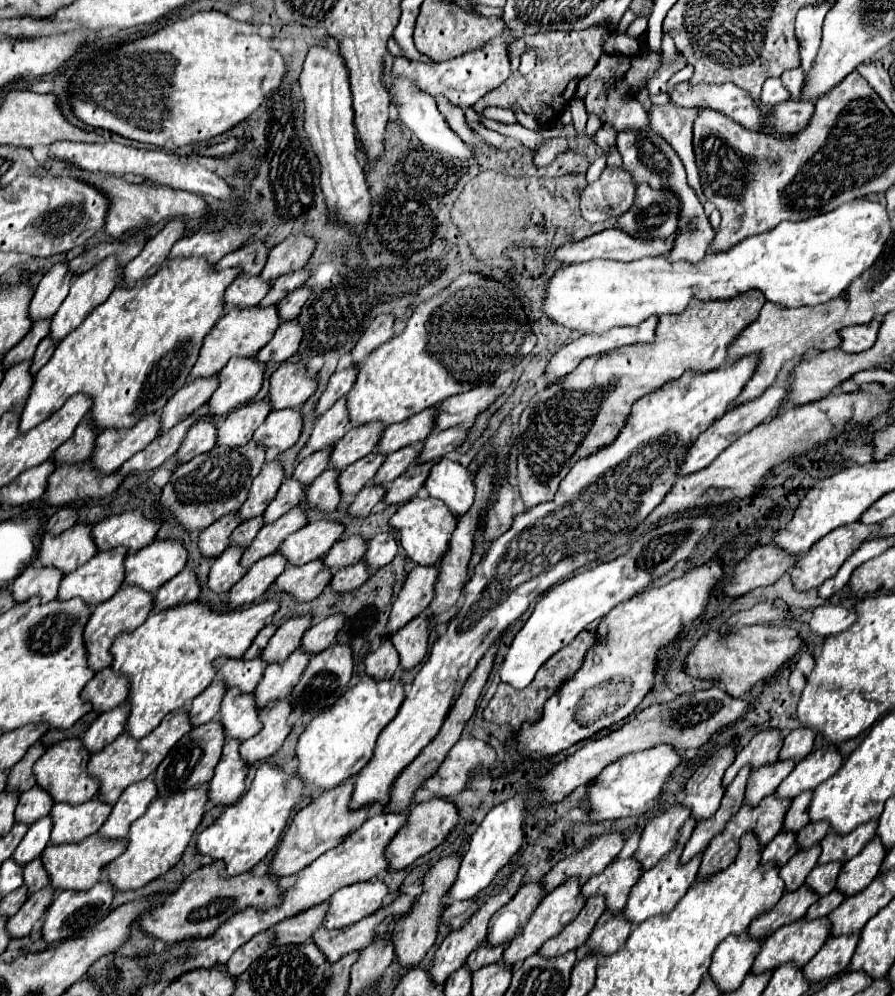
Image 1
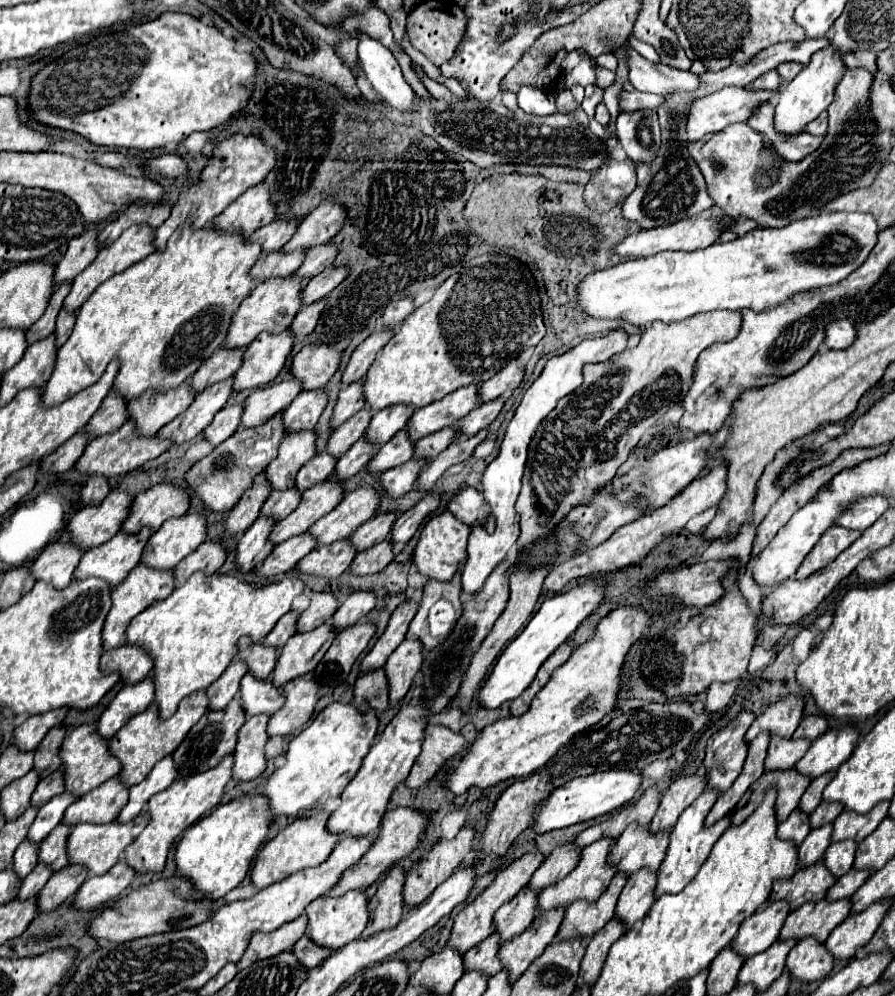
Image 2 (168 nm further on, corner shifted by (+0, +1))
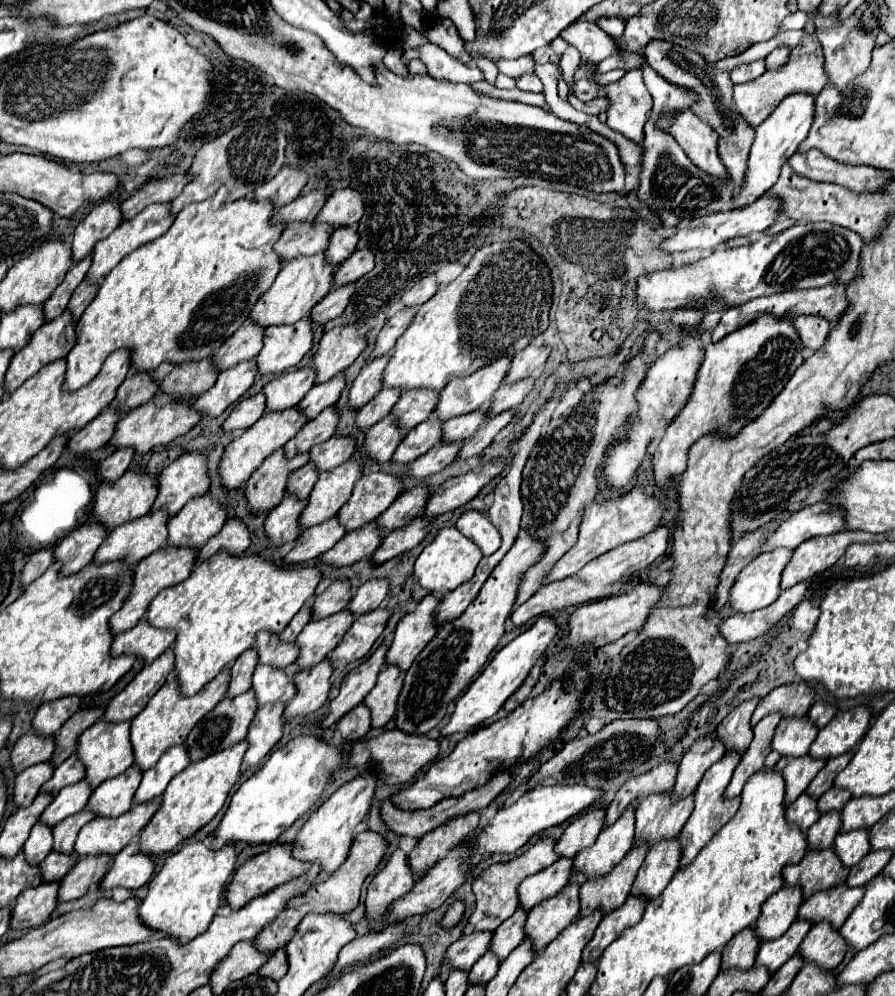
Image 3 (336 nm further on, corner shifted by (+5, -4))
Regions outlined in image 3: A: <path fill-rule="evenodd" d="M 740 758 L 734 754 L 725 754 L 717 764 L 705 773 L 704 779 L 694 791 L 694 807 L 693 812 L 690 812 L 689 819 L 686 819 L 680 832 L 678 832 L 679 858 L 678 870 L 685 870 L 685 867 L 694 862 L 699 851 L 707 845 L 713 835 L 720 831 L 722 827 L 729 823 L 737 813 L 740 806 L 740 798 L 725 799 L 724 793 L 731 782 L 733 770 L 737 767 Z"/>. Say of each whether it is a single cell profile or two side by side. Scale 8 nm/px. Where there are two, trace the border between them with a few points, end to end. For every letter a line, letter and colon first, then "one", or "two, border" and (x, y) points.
A: one

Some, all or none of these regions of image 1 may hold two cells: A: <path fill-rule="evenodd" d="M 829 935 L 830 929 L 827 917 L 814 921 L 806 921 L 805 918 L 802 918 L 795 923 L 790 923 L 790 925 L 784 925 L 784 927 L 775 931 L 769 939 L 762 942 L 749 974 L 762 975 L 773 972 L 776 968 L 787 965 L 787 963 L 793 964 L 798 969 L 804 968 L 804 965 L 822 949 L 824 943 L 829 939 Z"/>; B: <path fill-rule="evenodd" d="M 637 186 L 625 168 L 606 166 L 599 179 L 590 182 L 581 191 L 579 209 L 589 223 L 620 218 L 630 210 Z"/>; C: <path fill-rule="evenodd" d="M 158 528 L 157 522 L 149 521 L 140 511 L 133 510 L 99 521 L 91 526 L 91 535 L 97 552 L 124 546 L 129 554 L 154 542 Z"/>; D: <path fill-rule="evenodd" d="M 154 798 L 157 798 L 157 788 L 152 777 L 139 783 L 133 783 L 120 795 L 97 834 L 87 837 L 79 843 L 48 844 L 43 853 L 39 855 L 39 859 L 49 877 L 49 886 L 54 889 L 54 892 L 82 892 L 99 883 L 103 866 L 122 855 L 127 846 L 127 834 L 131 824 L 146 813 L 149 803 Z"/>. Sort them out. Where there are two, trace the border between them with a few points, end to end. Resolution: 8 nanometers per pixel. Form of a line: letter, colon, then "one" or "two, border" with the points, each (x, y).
A: one
B: one
C: one
D: two, border (96, 834), (102, 838), (126, 838)

